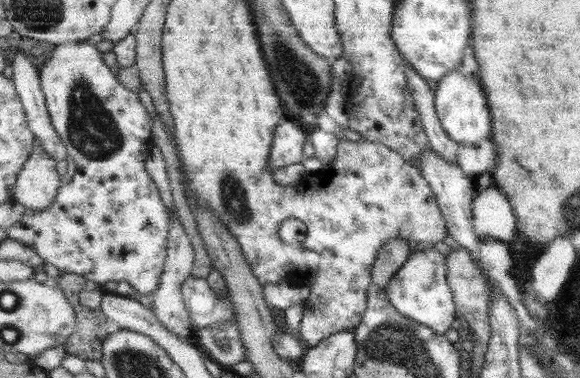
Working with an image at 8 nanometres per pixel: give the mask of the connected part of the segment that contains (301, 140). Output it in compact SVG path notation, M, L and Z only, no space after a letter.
M288 118L275 128L274 143L270 152L273 168L302 164L305 161L304 144L309 140L309 130Z

